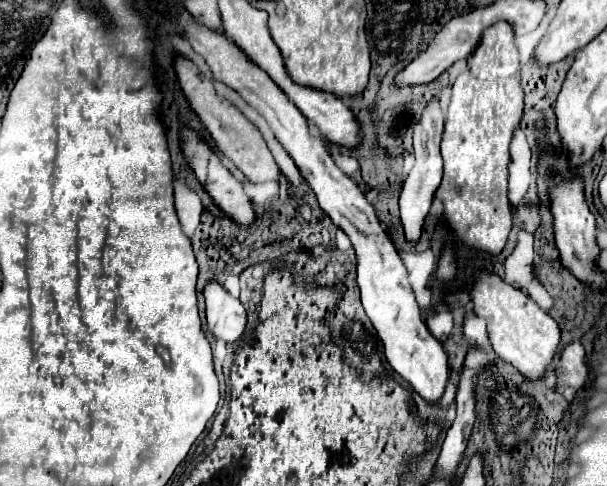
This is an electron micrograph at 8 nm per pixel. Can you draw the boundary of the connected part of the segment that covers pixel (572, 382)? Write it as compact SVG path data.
M572 342L562 348L560 360L554 368L556 386L562 388L562 396L572 402L576 392L584 386L588 378L588 366L584 362L584 348L580 342Z

